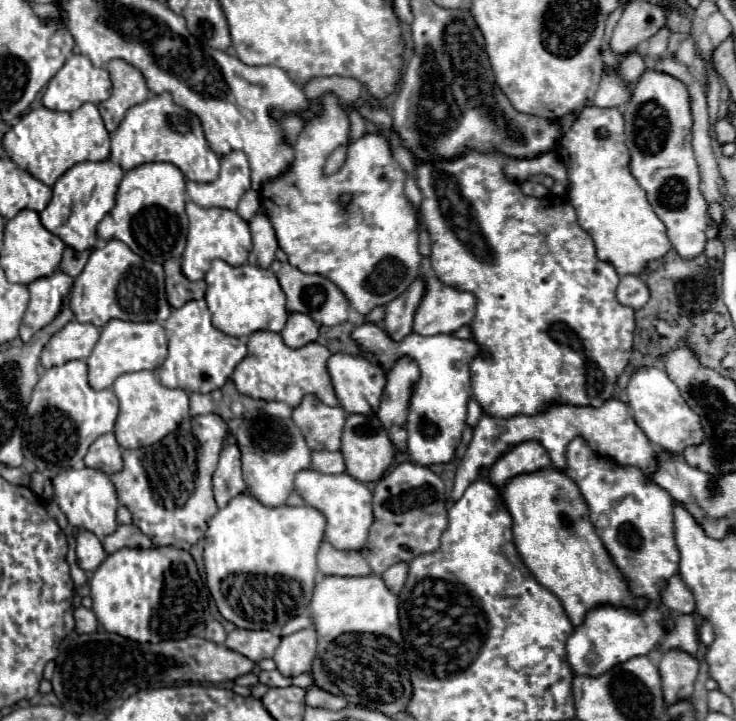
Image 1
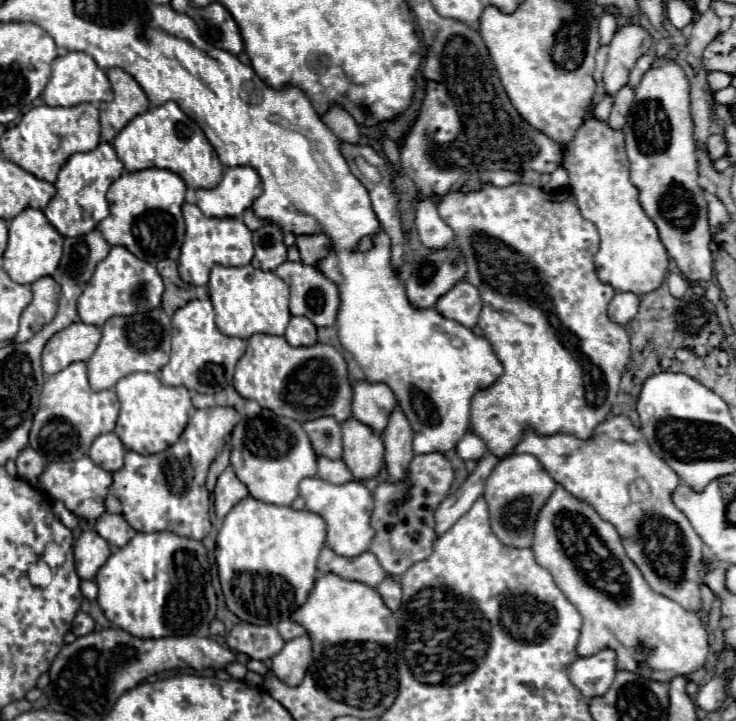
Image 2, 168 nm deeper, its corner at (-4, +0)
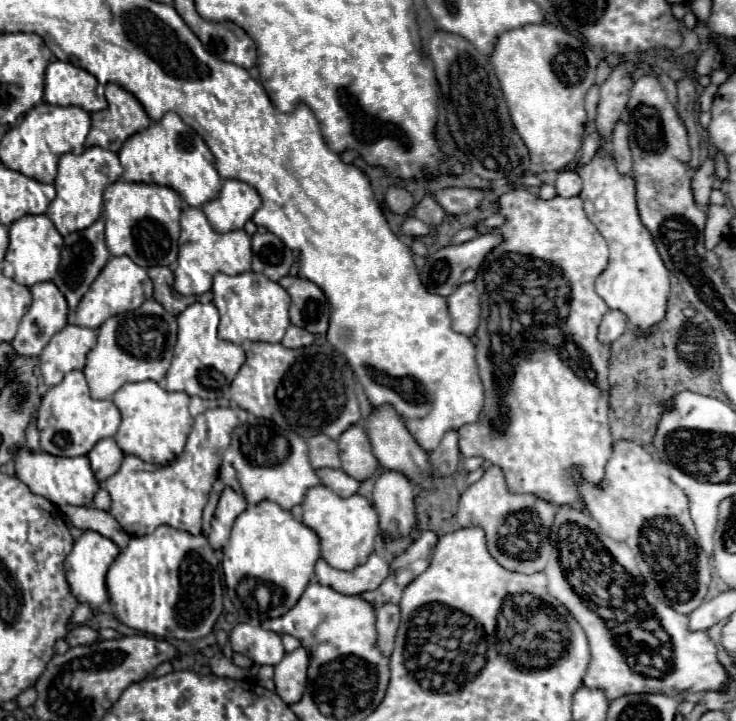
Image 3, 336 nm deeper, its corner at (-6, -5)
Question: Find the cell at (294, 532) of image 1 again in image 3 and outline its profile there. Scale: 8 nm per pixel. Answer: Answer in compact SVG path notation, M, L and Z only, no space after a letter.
M273 501L249 505L233 523L231 539L223 547L223 573L227 593L241 615L253 621L275 619L295 607L311 577L315 561L321 557L319 537L313 529L293 519L293 515Z

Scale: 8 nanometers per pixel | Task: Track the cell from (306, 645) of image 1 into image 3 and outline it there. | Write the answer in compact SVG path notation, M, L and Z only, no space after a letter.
M303 647L285 653L283 661L275 665L275 687L279 697L285 703L297 703L303 695L305 683L307 683L307 663L309 655Z

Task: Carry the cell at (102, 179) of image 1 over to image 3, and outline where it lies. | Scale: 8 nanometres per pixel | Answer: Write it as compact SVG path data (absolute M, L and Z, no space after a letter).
M89 147L81 155L65 153L59 161L59 173L55 179L57 197L51 201L47 209L47 217L53 221L61 235L77 233L91 227L103 215L103 191L109 183L119 181L123 169L119 165L117 153L103 147Z

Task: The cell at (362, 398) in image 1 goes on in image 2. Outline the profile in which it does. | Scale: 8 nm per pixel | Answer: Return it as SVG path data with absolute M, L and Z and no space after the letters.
M357 382L353 386L353 416L375 434L383 434L397 400L387 384Z

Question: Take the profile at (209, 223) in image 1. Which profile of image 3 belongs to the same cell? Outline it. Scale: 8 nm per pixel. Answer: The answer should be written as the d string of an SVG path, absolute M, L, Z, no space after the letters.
M185 207L181 213L181 237L179 237L179 257L175 267L175 291L181 295L201 295L211 289L213 275L239 275L251 269L251 237L237 229L219 233L215 231L201 207Z

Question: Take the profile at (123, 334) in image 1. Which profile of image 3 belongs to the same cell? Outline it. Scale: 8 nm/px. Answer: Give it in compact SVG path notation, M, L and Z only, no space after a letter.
M147 299L139 309L107 319L99 327L97 335L99 341L89 351L83 373L87 377L91 397L109 399L129 381L159 381L165 377L177 341L177 319L169 315L155 299Z

